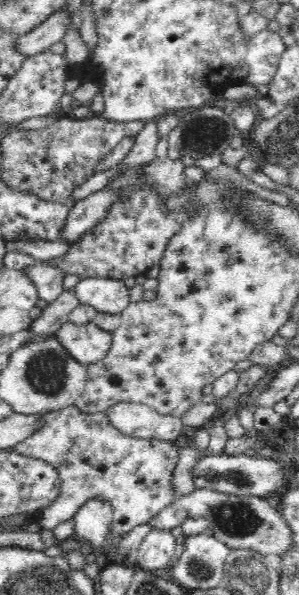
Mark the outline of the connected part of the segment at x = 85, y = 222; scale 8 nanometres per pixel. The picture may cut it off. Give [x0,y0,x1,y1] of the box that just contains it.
[59,188,117,243]

